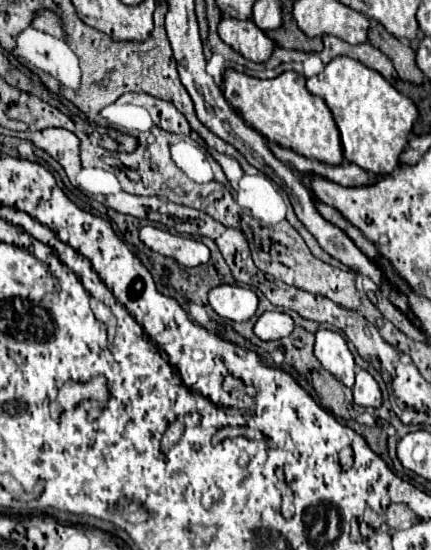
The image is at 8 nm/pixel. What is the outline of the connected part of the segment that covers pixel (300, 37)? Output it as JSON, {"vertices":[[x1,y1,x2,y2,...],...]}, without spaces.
{"vertices":[[293,20,285,22,279,30,267,30,265,32,271,40,275,40,275,44,283,46,283,48,291,48,291,50,303,50,303,52,321,52,323,42,321,38,309,38,305,36,297,24]]}

